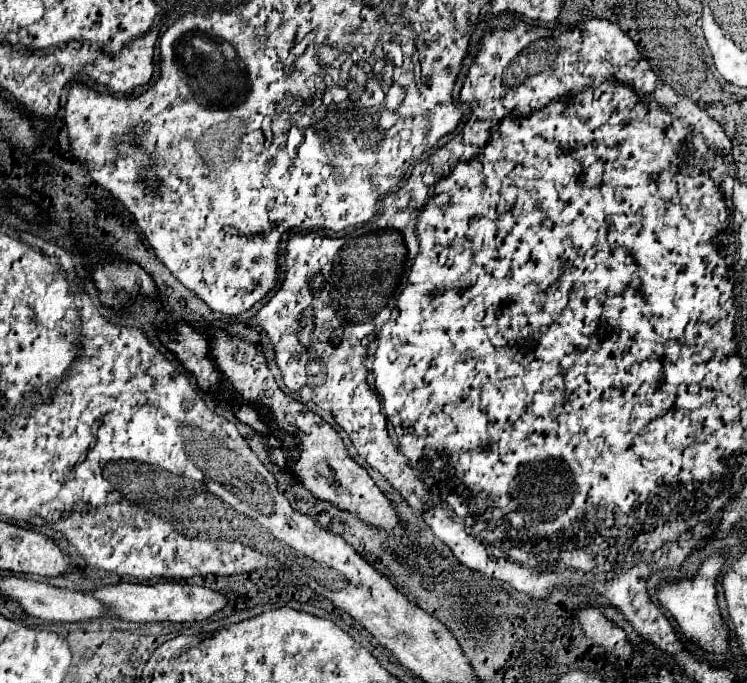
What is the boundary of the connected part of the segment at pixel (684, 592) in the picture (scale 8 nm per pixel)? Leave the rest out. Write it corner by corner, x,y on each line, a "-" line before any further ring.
712,555
706,559
706,563
702,565
702,569
698,571
698,575
694,579
686,579
680,583
662,583
662,587
658,591
660,603
672,613
672,617
676,619
676,623
680,625
684,635
688,639
692,639
694,643
698,643
708,653
728,653
730,651
728,629
720,617
718,601
716,601
716,585
714,585
720,567
722,567
722,557

